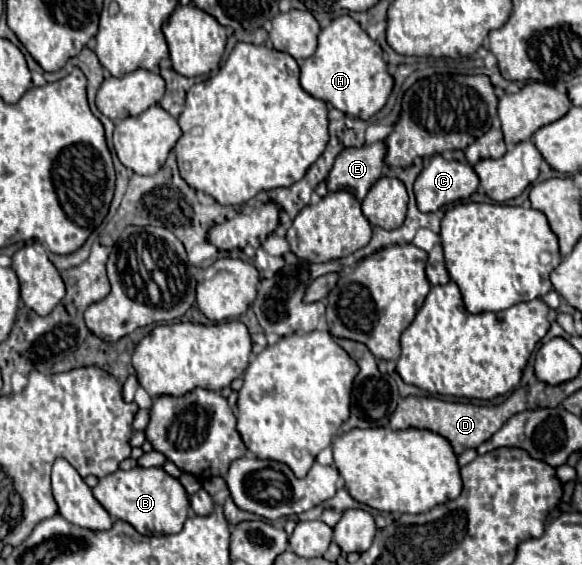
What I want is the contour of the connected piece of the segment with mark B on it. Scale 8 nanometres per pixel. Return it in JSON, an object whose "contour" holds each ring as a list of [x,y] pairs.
{"contour":[[[134,467],[130,471],[118,469],[98,481],[92,489],[98,503],[114,517],[130,523],[142,535],[158,533],[180,533],[188,517],[188,495],[178,479],[164,473],[162,467]]]}

